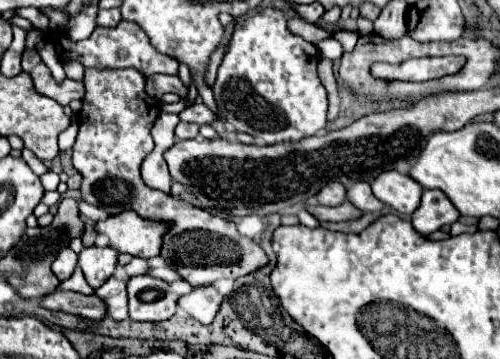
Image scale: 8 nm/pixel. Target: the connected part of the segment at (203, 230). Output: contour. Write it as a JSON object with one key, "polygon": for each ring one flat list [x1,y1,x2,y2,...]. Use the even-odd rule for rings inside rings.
{"polygon":[[134,68,86,70,86,96,78,114,80,130,72,148,74,168,82,174,82,198,108,214,118,214,126,208,146,220,168,224,170,230,164,234,160,256,190,286,206,286,218,278,240,278,258,270,268,258,256,242,238,234,234,222,212,216,160,190,152,190,142,182,140,164,154,150,150,128,162,108,160,100,144,92,144,80,146,78]]}

